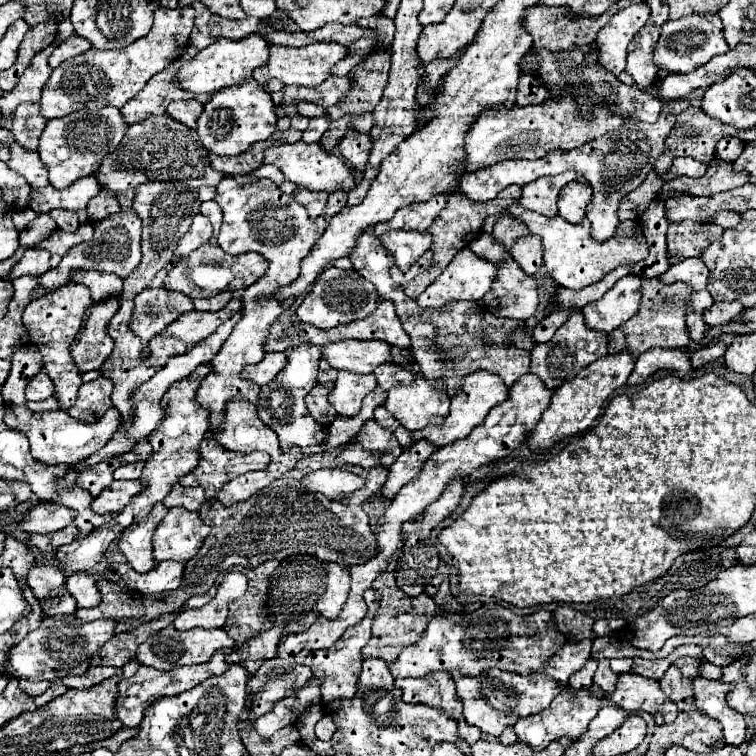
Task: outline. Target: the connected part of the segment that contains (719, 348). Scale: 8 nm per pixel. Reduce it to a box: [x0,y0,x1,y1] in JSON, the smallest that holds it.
[690,343,726,369]

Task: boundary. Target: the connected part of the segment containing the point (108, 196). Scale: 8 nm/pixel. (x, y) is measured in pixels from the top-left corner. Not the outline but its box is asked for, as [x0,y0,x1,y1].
[88,189,120,223]

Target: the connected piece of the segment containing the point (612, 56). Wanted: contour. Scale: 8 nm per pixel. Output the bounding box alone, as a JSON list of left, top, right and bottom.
[596,5,648,75]

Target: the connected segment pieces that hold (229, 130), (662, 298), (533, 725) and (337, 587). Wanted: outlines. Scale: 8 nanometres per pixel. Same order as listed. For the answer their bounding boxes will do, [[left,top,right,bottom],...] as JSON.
[[198,79,276,155],[608,279,692,355],[514,687,602,749],[318,563,350,619]]

